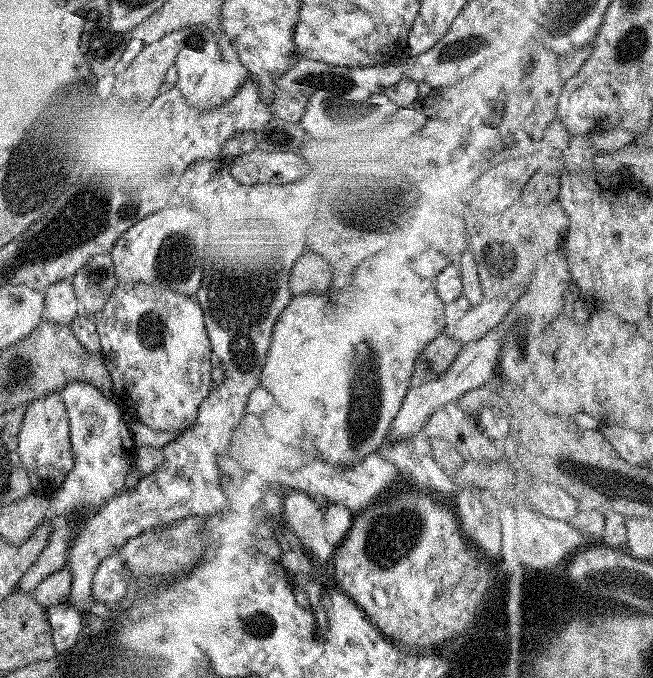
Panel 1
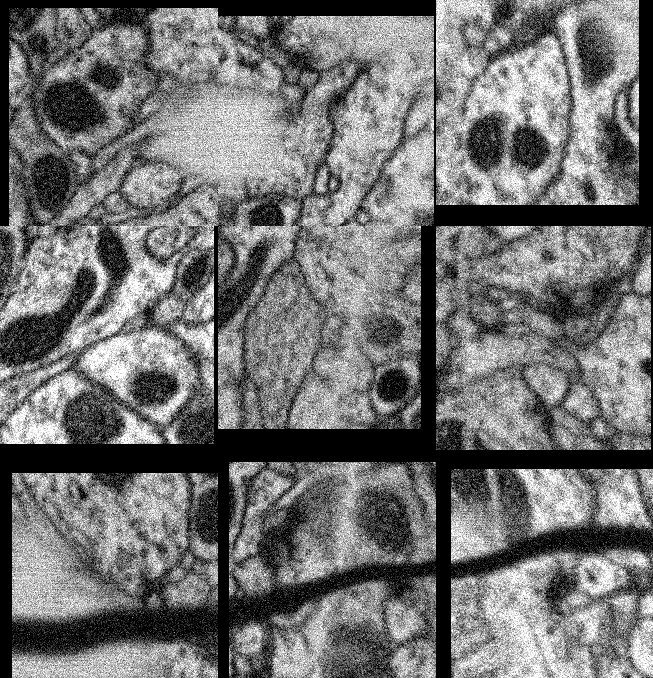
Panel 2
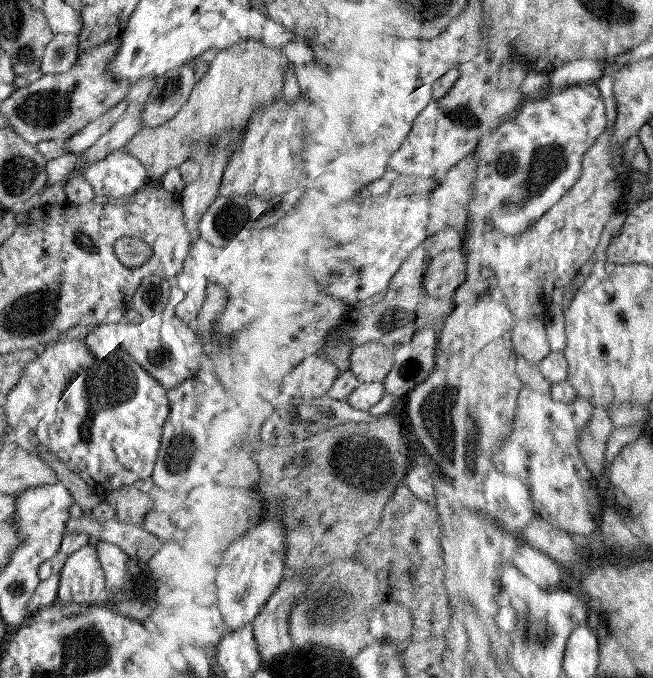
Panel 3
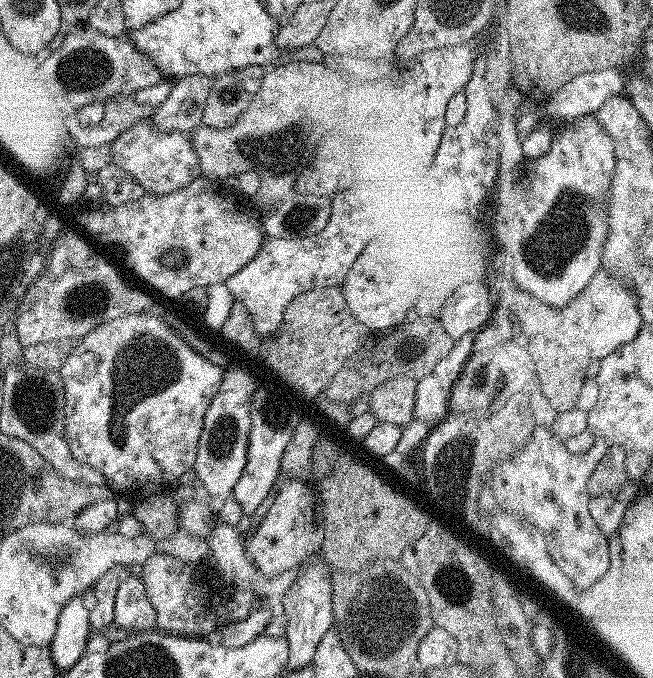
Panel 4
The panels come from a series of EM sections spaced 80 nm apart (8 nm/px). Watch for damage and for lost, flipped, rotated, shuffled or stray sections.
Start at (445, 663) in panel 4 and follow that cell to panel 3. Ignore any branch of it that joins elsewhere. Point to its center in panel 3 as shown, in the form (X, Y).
(389, 621)

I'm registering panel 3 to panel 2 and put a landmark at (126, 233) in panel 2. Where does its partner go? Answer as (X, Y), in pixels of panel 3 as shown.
(100, 234)

